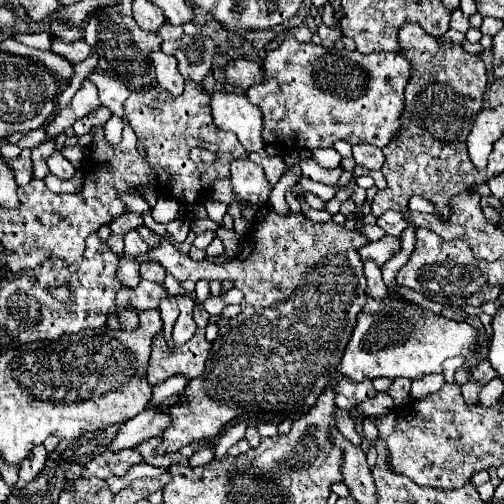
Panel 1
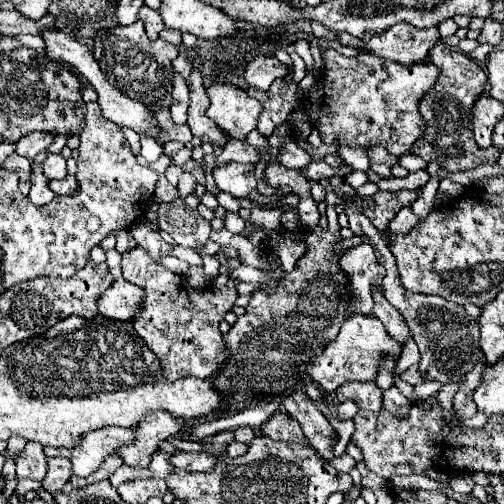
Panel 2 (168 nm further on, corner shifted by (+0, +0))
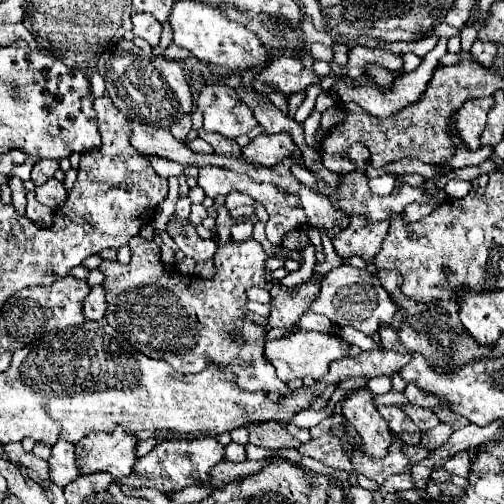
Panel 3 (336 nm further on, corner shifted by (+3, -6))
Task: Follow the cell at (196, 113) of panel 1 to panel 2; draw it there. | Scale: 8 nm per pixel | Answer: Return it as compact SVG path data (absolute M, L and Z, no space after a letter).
M150 110L150 116L156 120L158 124L158 144L164 144L172 141L178 141L180 143L188 143L190 138L190 128L184 124L184 126L178 126L172 122L172 116L170 116L170 110Z

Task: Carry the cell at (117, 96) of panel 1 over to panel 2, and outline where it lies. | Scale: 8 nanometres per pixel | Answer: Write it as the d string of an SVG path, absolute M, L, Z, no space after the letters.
M140 136L141 151L140 154L149 162L155 162L163 154L163 146L158 144L153 138Z

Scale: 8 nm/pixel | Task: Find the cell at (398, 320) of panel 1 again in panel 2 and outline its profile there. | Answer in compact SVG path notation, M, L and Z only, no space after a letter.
M352 314L342 324L340 334L336 336L336 340L332 340L316 360L312 360L312 364L308 366L308 374L326 392L334 392L344 382L352 382L352 380L376 380L376 376L380 372L382 360L388 358L388 356L390 358L400 358L400 352L402 352L400 342L396 342L388 334L384 324L380 324L380 320L376 320L376 316Z

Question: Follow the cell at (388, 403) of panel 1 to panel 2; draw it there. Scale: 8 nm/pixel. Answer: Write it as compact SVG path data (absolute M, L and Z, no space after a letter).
M346 400L346 402L338 404L338 416L340 416L340 420L350 420L350 418L356 416L356 412L358 412L358 404L354 400L350 400L350 402Z

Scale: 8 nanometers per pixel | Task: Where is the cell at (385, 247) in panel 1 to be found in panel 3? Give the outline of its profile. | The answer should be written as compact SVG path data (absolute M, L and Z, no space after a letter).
M345 264L333 268L327 276L323 276L321 290L311 304L311 310L315 314L327 316L335 326L353 326L355 330L371 336L381 324L389 324L393 320L397 306L387 294L387 290L381 286L381 282L369 274L369 270L359 270Z

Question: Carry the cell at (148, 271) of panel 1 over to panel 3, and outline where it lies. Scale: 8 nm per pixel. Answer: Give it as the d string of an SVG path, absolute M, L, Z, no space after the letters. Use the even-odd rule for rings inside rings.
M137 234L129 240L129 248L129 264L103 260L99 270L105 274L101 284L107 304L105 320L121 332L135 350L149 358L165 360L179 374L195 374L217 366L233 372L243 390L275 390L281 396L291 394L263 356L267 328L245 320L249 312L245 306L245 290L253 284L265 284L265 262L269 258L255 238L245 242L235 242L231 238L227 244L219 246L213 256L215 276L209 280L185 276L169 268L165 270L155 240L145 240ZM235 338L243 338L243 344L239 346Z

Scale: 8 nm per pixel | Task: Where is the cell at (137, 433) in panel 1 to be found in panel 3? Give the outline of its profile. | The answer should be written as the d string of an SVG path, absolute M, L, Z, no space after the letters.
M57 442L51 448L51 456L47 460L49 464L49 480L57 486L67 486L73 482L79 474L75 468L75 444L71 442Z

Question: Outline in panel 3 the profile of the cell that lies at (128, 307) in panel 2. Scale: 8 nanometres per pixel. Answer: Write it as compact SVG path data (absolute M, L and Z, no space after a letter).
M93 286L83 300L83 316L89 320L101 320L105 316L105 296L101 286Z

